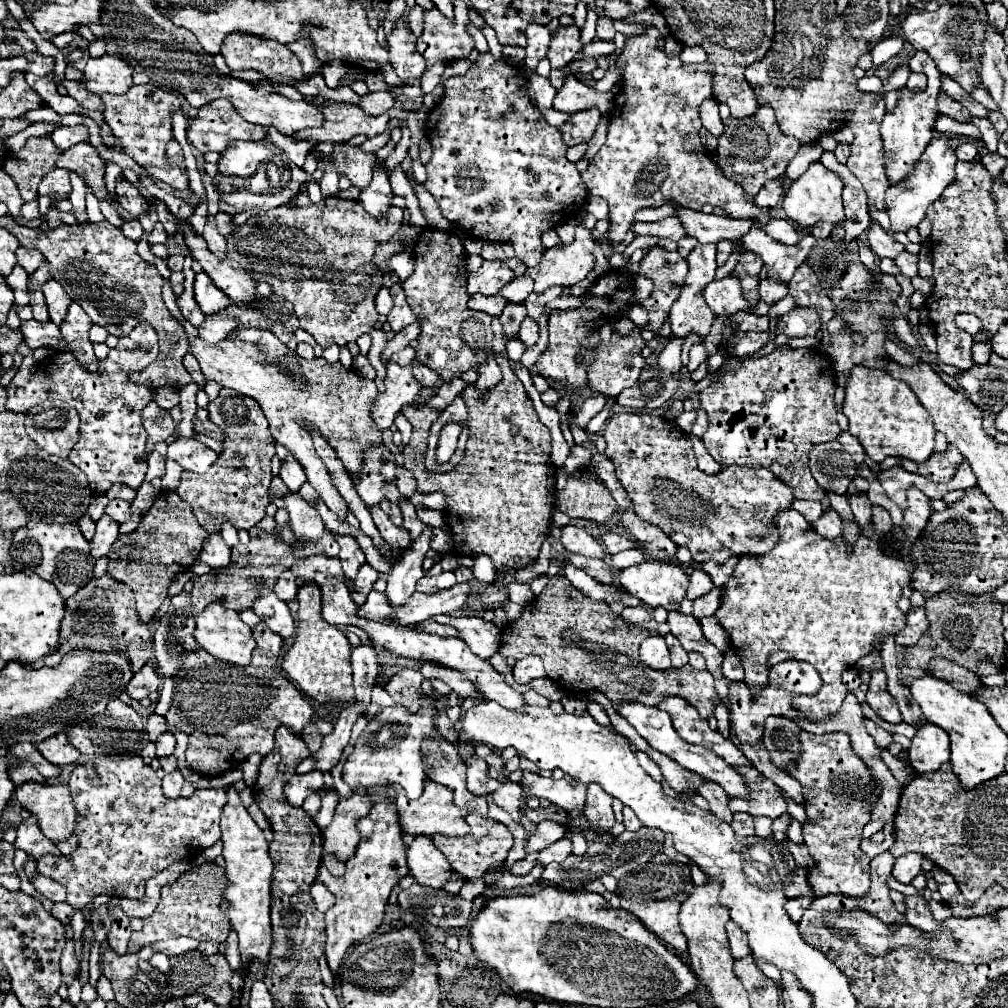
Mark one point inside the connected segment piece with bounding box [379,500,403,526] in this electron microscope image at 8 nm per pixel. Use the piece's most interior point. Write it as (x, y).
(391, 509)

